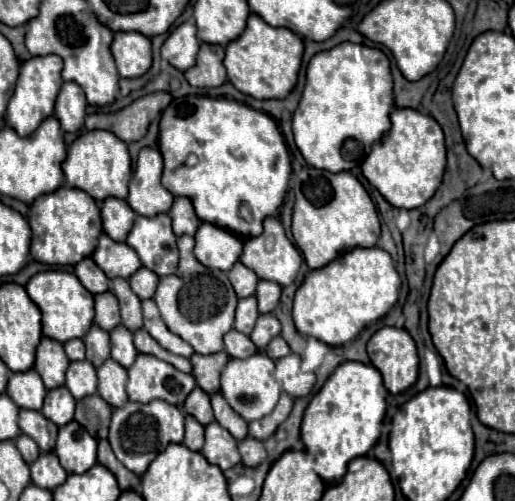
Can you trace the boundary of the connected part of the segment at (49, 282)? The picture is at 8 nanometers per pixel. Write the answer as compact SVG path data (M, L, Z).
M43 271L37 273L29 279L29 283L25 285L29 297L33 299L33 303L41 309L43 315L43 335L57 339L61 343L75 339L75 337L83 337L87 333L87 329L93 323L95 317L95 309L93 309L93 295L79 283L75 273L67 273L67 271Z

